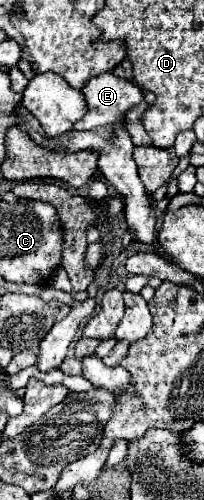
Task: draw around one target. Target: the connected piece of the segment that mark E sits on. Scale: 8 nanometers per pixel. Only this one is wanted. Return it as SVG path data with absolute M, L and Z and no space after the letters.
M105 72L93 80L87 80L81 92L87 100L87 114L75 124L75 130L93 130L123 122L125 112L143 100L139 86L115 76L113 72Z

